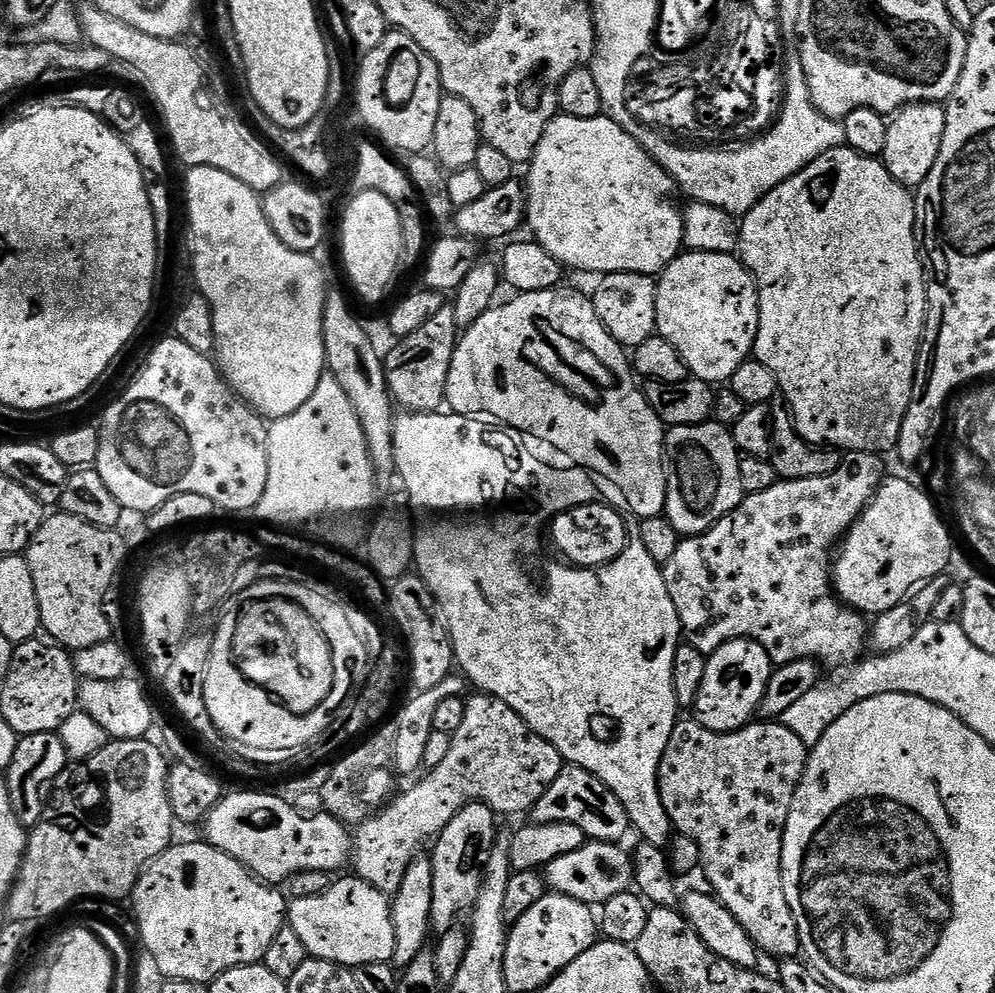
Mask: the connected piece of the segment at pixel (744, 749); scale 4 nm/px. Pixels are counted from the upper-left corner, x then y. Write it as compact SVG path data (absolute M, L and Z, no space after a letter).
M677 719L674 734L670 734L670 742L662 754L662 806L670 814L673 829L681 836L694 838L700 848L700 868L708 879L707 887L738 918L738 926L746 930L761 953L773 952L779 958L799 957L802 949L798 922L794 922L782 886L782 846L788 807L794 802L796 787L808 765L809 745L779 722L753 722L737 732L715 732L688 720Z

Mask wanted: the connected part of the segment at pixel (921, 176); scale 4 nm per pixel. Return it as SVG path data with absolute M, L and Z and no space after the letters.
M937 102L907 104L888 120L886 130L886 150L883 162L886 170L902 187L915 190L934 170L934 162L938 162L938 150L942 150L942 134L946 134L945 105Z

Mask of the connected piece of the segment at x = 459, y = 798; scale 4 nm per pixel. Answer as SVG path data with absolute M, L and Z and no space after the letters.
M476 694L473 700L466 703L466 714L462 717L462 726L452 733L450 750L446 758L439 766L430 769L432 780L428 776L421 775L413 788L408 788L400 797L389 799L388 803L366 822L362 822L352 836L352 851L350 864L355 875L361 880L370 882L378 890L386 894L396 893L406 875L406 870L412 860L421 855L424 840L435 841L442 830L468 804L485 804L497 814L512 816L515 812L531 813L532 807L546 794L550 782L558 778L558 774L564 769L565 759L556 747L546 738L542 738L534 732L531 726L519 716L506 702L487 694Z

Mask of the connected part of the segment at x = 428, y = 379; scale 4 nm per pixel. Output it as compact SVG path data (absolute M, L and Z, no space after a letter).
M441 306L429 315L425 324L408 336L401 336L397 344L383 357L384 377L392 399L401 409L409 412L435 412L445 403L446 382L450 362L456 353L458 329L452 306Z

